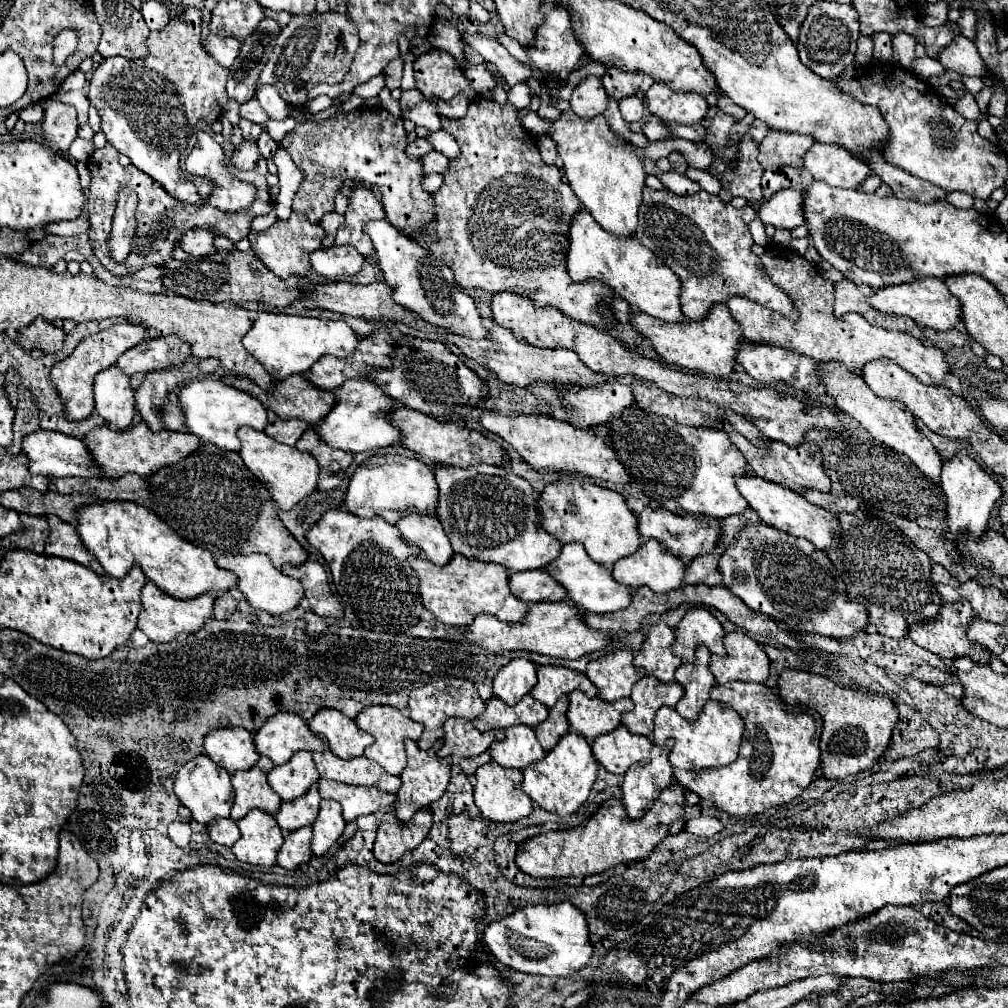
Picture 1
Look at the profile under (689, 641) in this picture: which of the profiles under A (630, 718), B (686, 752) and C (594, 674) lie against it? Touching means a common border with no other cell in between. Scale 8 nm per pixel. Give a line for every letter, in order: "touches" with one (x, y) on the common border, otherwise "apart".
A: apart
B: apart
C: apart

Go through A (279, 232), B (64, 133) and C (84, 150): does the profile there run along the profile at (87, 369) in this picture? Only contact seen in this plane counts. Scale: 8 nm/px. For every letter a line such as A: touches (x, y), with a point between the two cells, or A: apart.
A: apart
B: apart
C: apart

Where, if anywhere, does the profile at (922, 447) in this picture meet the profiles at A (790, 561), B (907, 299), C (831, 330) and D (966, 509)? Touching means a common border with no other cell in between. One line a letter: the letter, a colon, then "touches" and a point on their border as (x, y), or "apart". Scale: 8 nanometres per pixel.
A: apart
B: apart
C: touches (843, 364)
D: touches (941, 471)

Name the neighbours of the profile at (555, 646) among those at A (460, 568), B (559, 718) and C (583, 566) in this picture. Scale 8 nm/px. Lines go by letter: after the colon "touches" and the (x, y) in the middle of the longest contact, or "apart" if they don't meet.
A: touches (499, 618)
B: apart
C: touches (576, 604)

